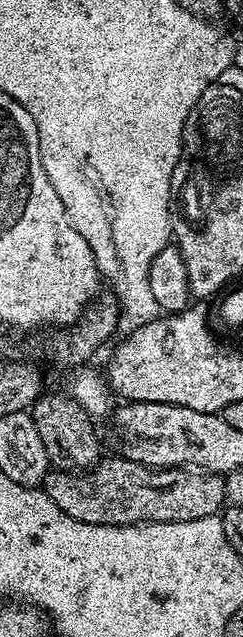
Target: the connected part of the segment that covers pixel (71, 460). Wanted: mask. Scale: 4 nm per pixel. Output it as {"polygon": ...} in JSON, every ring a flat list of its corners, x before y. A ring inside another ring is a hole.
{"polygon":[[63,392,57,394,41,393,32,403,30,413,42,444,46,444,48,461,55,469,69,472,87,472,101,461,100,438,96,435,97,423,78,404,78,400,68,397]]}

